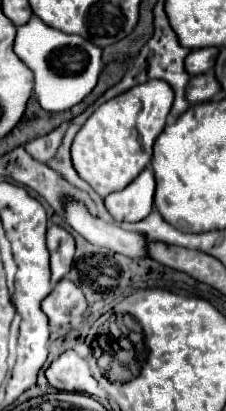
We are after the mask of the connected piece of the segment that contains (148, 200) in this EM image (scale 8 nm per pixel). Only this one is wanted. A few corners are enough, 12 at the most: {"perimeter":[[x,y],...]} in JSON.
{"perimeter":[[152,170],[106,196],[118,222],[140,222],[152,212]]}

